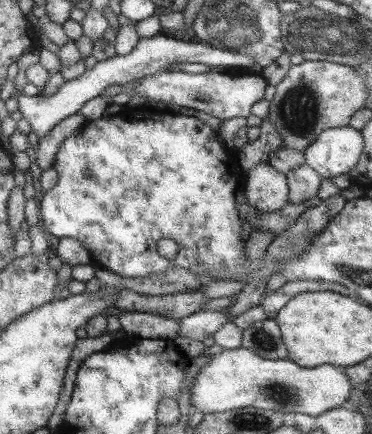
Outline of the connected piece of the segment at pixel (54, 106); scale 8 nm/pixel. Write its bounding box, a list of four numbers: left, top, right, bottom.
[17,34,255,137]

